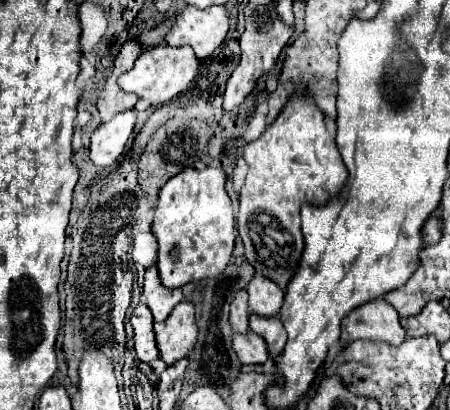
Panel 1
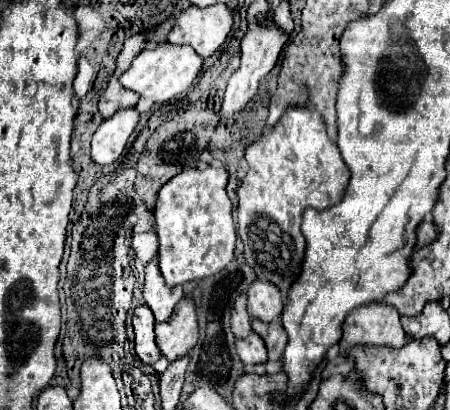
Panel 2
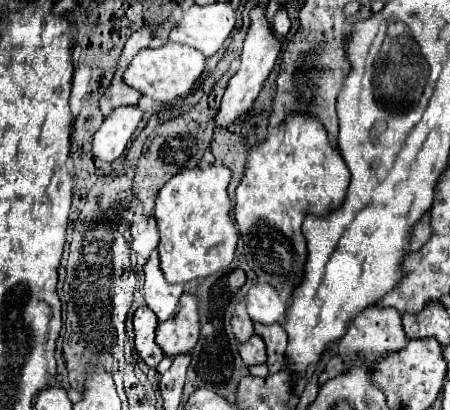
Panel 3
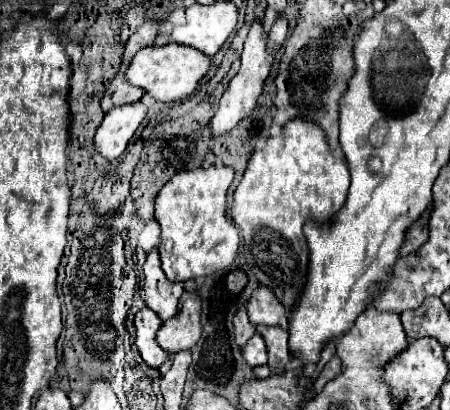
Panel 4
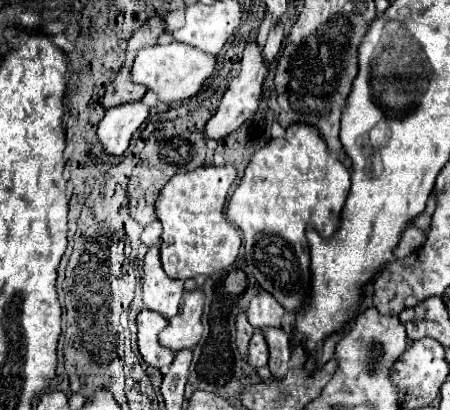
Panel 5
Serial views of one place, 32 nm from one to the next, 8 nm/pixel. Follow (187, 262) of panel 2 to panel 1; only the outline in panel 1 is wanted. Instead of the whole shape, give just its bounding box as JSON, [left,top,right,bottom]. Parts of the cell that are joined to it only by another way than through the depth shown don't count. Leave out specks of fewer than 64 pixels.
[152,166,236,288]

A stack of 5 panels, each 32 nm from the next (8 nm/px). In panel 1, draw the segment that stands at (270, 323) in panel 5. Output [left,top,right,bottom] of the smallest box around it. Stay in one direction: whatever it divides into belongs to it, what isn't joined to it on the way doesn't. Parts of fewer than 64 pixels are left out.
[248,276,284,318]

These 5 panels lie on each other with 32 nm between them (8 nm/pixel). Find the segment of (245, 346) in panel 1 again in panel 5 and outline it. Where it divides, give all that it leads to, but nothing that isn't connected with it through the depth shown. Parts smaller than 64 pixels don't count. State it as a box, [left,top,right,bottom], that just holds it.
[248,332,268,368]

